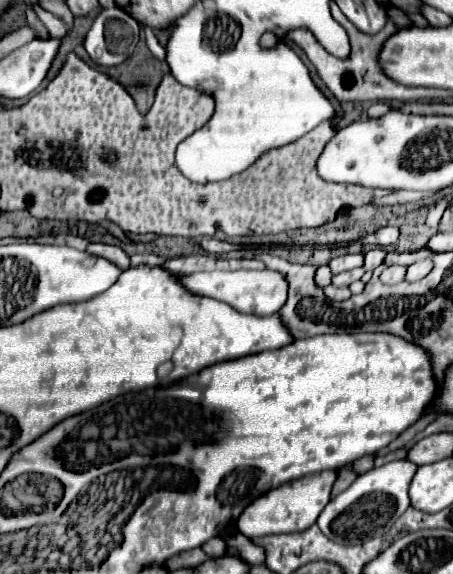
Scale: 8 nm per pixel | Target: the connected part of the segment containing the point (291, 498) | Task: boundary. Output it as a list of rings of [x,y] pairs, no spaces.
[[[324,471],[316,475],[302,477],[300,481],[290,481],[288,485],[280,485],[280,489],[272,489],[264,495],[260,495],[244,513],[238,517],[236,527],[240,533],[244,533],[248,539],[272,535],[272,533],[296,533],[312,527],[322,513],[322,509],[330,501],[330,491],[336,481],[336,471]]]

